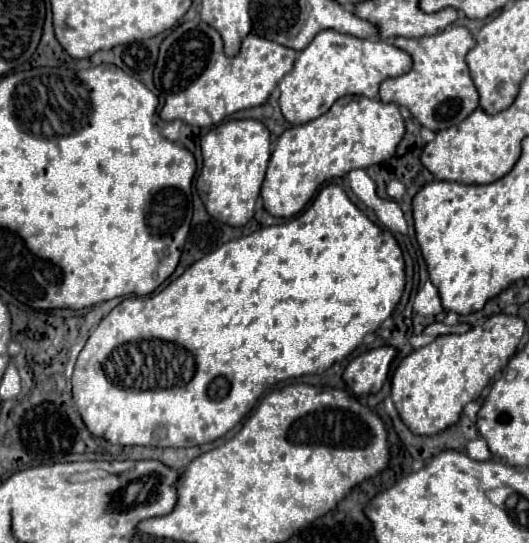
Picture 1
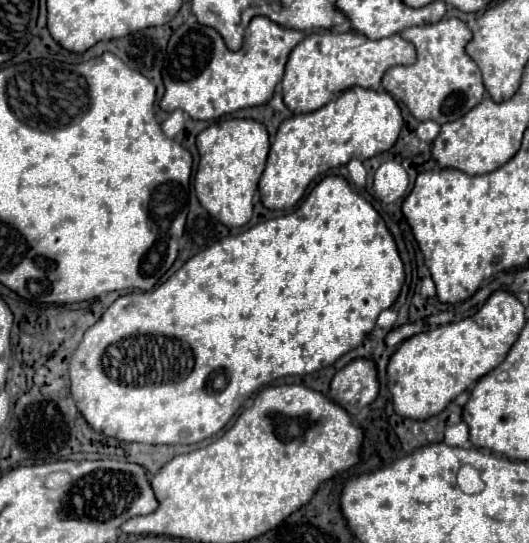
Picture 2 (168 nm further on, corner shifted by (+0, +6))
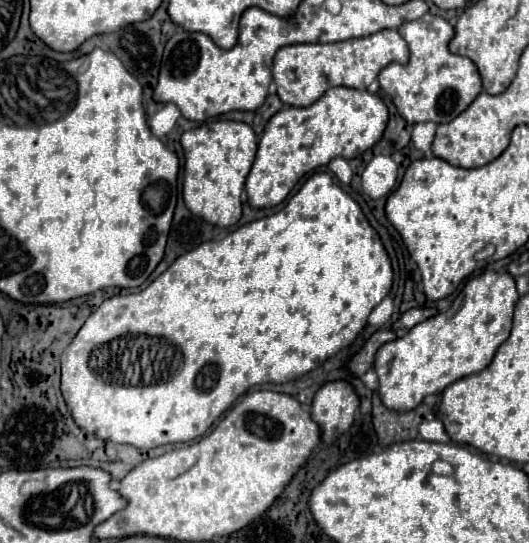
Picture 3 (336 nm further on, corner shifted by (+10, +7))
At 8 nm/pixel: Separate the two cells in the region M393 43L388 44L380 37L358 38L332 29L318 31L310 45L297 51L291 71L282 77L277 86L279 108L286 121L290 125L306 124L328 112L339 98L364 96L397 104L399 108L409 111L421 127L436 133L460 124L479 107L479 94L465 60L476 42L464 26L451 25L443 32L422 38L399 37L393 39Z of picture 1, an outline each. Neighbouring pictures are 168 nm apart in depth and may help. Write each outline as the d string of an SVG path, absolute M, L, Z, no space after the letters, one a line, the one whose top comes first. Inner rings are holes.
M451 25L443 32L422 38L399 37L393 39L393 43L410 54L413 66L406 74L382 82L379 89L381 102L397 104L409 111L421 127L435 133L460 124L479 107L479 94L465 60L476 42L464 26Z
M326 29L318 31L310 45L297 51L297 57L291 71L282 77L277 86L279 108L290 125L306 124L328 112L339 98L350 96L364 96L379 99L379 89L386 78L401 76L411 70L412 58L408 52L388 44L380 37L358 38L351 34L343 34L336 30Z

